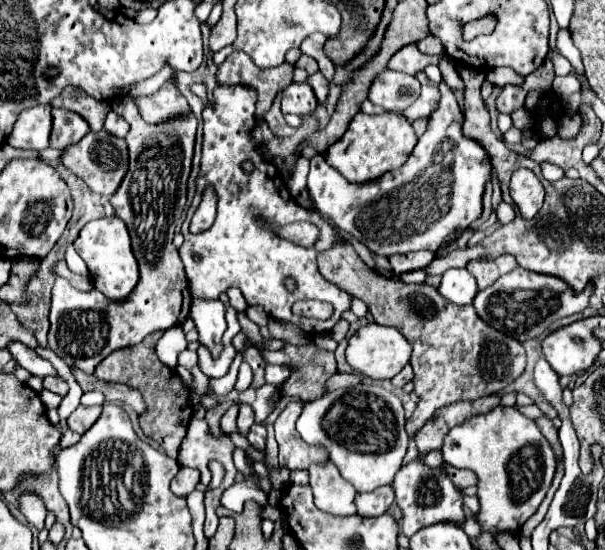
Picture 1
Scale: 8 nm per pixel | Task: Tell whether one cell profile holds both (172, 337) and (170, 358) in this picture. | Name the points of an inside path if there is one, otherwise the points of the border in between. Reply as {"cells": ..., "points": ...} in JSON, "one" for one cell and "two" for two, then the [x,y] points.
{"cells":"one","points":[[169,348]]}

